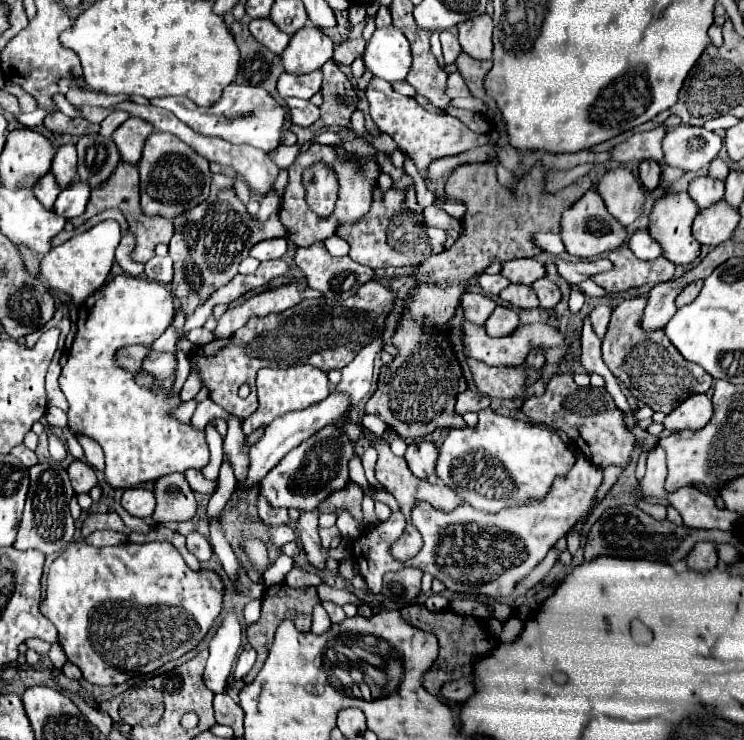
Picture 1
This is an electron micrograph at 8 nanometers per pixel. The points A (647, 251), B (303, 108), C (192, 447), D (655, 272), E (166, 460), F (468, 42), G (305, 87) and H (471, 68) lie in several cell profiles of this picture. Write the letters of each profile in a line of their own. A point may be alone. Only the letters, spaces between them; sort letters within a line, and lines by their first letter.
A
B
C E
D
F
G
H

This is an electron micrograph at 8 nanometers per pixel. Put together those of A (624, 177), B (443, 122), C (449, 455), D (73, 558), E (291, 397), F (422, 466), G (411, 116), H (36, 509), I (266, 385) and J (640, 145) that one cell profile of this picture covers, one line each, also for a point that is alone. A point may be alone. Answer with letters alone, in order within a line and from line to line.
A
B G
C
D
E I
F
H
J

